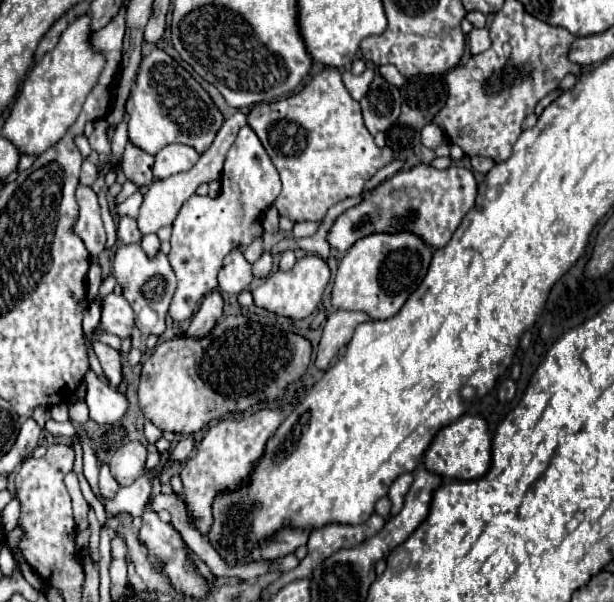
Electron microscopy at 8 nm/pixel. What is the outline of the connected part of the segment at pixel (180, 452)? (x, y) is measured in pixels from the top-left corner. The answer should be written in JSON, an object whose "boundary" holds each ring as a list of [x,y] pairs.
{"boundary":[[[181,439],[173,449],[171,449],[171,455],[169,455],[169,459],[163,463],[163,465],[169,465],[171,461],[185,461],[187,457],[189,457],[189,453],[193,451],[193,447],[195,447],[195,439]]]}

